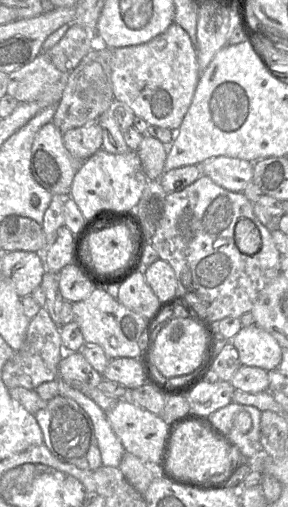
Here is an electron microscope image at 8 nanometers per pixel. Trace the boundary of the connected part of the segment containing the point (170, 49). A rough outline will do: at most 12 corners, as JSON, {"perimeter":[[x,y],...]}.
{"perimeter":[[173,22],[110,49],[114,99],[177,131],[201,76]]}

